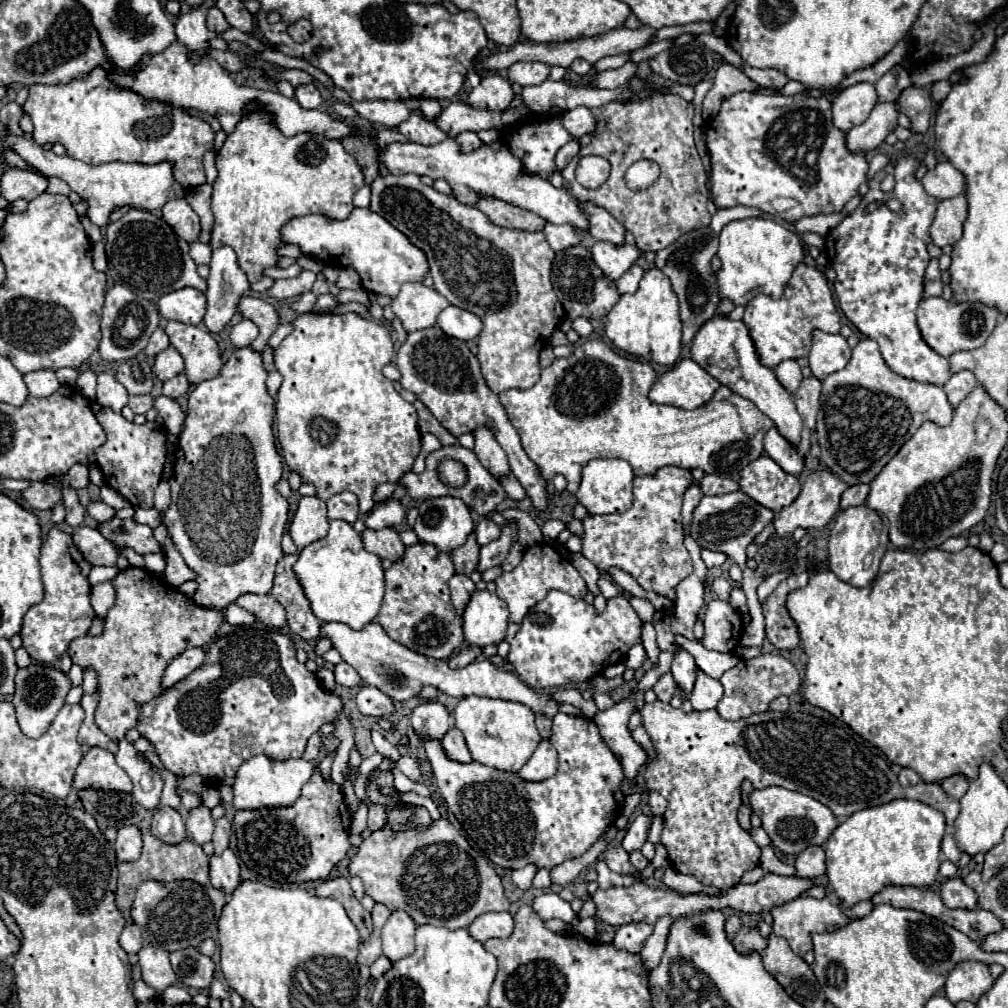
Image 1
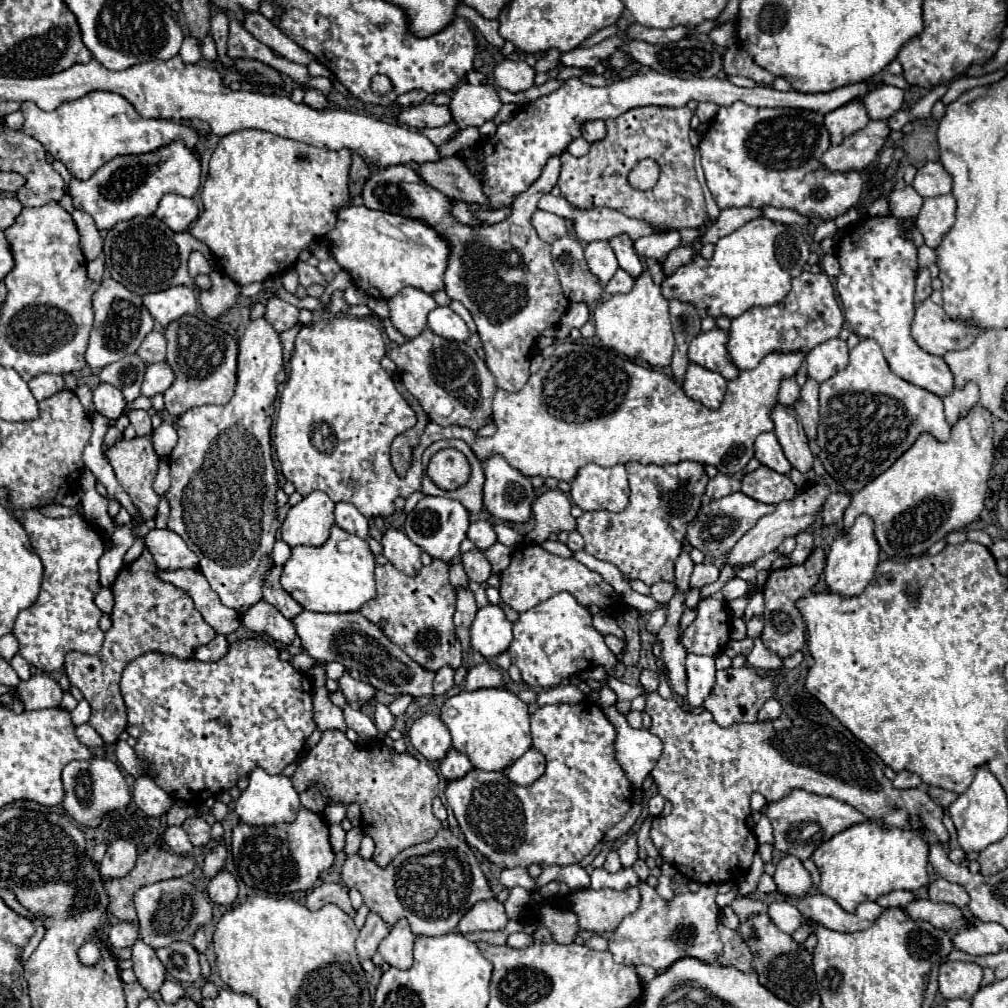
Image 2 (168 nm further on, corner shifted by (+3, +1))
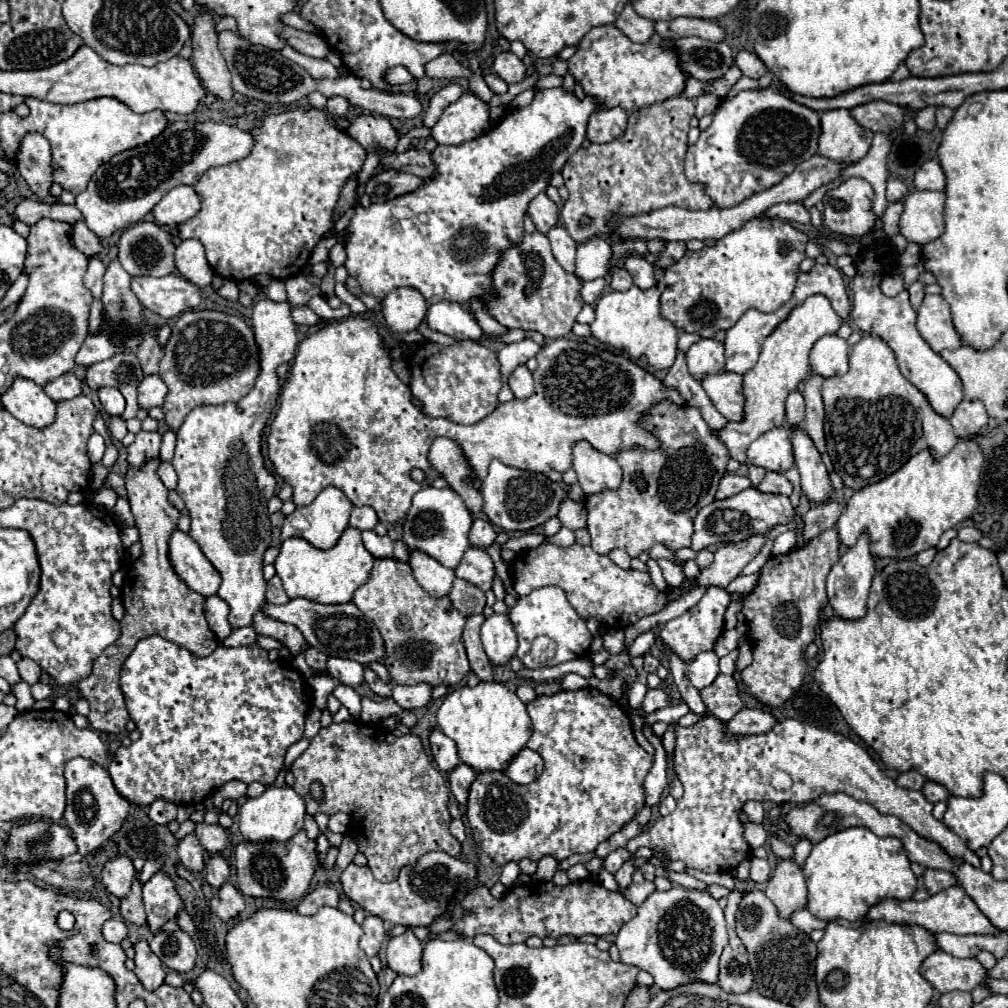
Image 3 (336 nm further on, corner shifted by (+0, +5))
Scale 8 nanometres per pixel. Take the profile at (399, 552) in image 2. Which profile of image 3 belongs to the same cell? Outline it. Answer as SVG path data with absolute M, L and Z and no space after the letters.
M410 551L410 561L414 577L418 581L418 585L430 593L432 597L440 599L446 597L452 589L452 581L454 581L454 571L440 565L436 559L424 555L424 553L412 553Z

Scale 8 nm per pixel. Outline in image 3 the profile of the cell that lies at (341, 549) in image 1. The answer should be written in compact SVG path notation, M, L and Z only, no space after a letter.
M348 527L340 541L332 549L316 549L302 537L290 537L280 543L278 557L274 561L276 575L282 579L284 591L290 599L304 597L318 603L348 603L352 601L352 593L368 581L368 573L372 571L374 557L366 551L360 531Z

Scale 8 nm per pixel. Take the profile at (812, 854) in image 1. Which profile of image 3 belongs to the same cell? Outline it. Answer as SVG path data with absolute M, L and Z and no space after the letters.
M792 859L780 861L772 877L768 879L768 887L764 893L776 905L778 915L782 919L790 919L794 911L806 905L808 891L806 891L802 867L796 865Z

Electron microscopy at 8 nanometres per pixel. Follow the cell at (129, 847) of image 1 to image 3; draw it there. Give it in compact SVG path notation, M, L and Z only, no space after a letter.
M116 857L104 865L102 883L118 899L124 899L130 893L132 881L134 881L134 865L128 857Z

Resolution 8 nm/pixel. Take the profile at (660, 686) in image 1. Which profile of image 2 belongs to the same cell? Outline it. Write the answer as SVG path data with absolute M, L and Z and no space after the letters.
M643 671L641 677L639 677L639 681L641 681L641 685L643 685L649 693L651 693L651 691L657 691L657 687L659 687L659 677L657 677L655 671Z

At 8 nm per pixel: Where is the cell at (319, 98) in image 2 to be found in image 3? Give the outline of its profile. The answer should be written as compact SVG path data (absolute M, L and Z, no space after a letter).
M332 97L332 99L328 99L326 113L332 117L344 117L344 115L348 115L348 107L350 107L350 103L344 97Z

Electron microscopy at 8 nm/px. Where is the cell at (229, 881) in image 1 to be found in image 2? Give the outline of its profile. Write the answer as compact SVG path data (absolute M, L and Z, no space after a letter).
M221 869L215 877L211 877L207 891L211 901L219 905L231 905L237 899L237 879L227 869Z

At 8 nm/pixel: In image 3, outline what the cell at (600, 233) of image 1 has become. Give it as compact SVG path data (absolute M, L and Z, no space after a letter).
M630 255L624 259L624 267L626 271L632 275L634 283L640 287L640 289L650 289L656 285L656 279L654 279L654 265L650 265L644 257L640 255Z

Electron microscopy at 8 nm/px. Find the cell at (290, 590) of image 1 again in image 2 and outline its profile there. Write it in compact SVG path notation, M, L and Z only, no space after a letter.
M275 565L269 571L269 575L265 579L265 587L263 587L263 599L269 601L287 619L295 619L303 611L303 607L281 587L281 583L279 583L281 573L283 573L283 567L281 565Z

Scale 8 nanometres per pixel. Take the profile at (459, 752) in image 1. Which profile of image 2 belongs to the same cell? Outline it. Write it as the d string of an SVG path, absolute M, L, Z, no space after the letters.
M449 749L447 751L447 755L439 761L439 767L441 767L441 773L443 773L443 777L447 779L447 781L451 781L451 779L457 779L457 777L463 777L469 769L473 769L473 765L471 765L471 761L463 755L463 753L459 753L457 749Z

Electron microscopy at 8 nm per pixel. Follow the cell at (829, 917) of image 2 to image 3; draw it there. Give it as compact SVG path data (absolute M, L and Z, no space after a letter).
M962 885L948 887L948 889L928 897L926 901L914 901L914 899L882 901L868 911L868 919L886 919L888 923L896 923L896 925L918 925L932 933L940 933L940 931L958 933L958 935L998 935L1000 933L1000 929L996 929L988 921L988 917L976 907L976 903L966 895Z

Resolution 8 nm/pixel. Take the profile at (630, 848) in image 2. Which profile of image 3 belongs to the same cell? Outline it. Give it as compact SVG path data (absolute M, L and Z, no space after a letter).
M628 861L628 863L624 863L620 869L618 869L618 873L614 875L616 877L616 883L620 885L620 889L626 889L630 883L632 883L632 875L634 875L634 871L636 871L636 867Z

